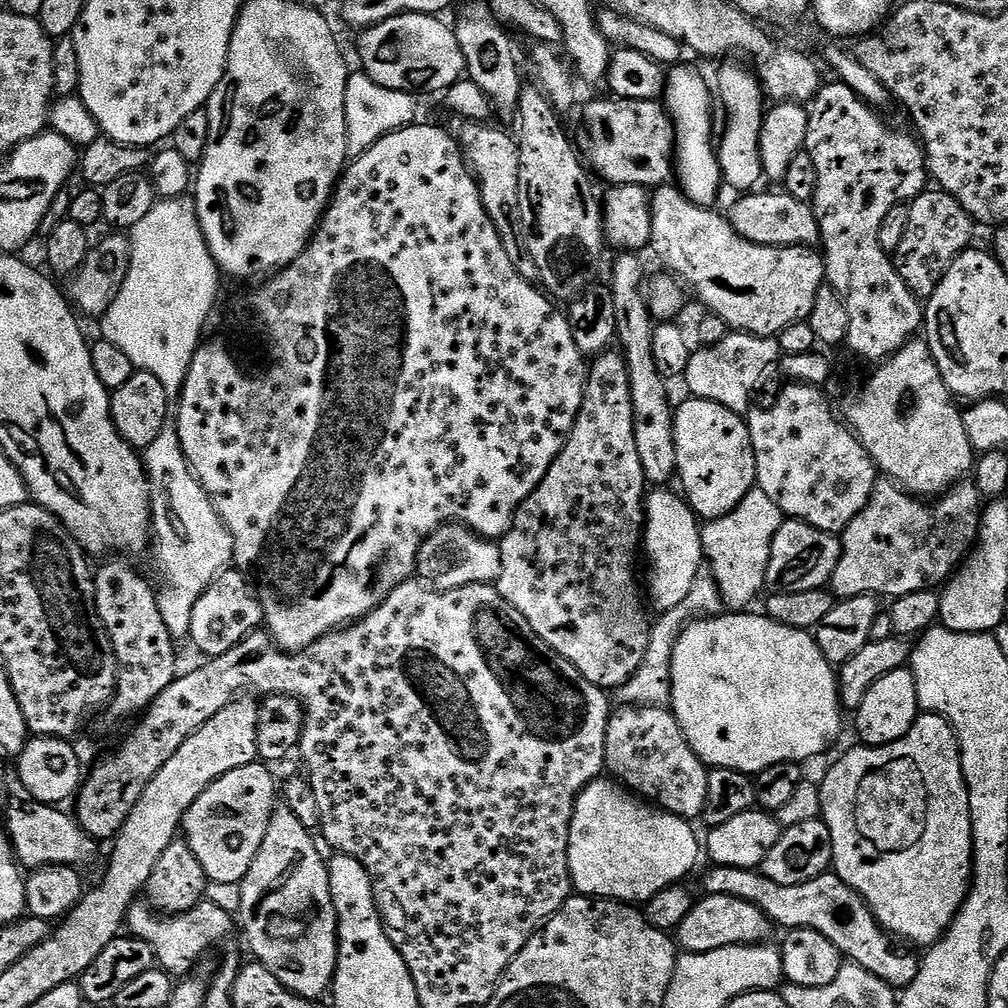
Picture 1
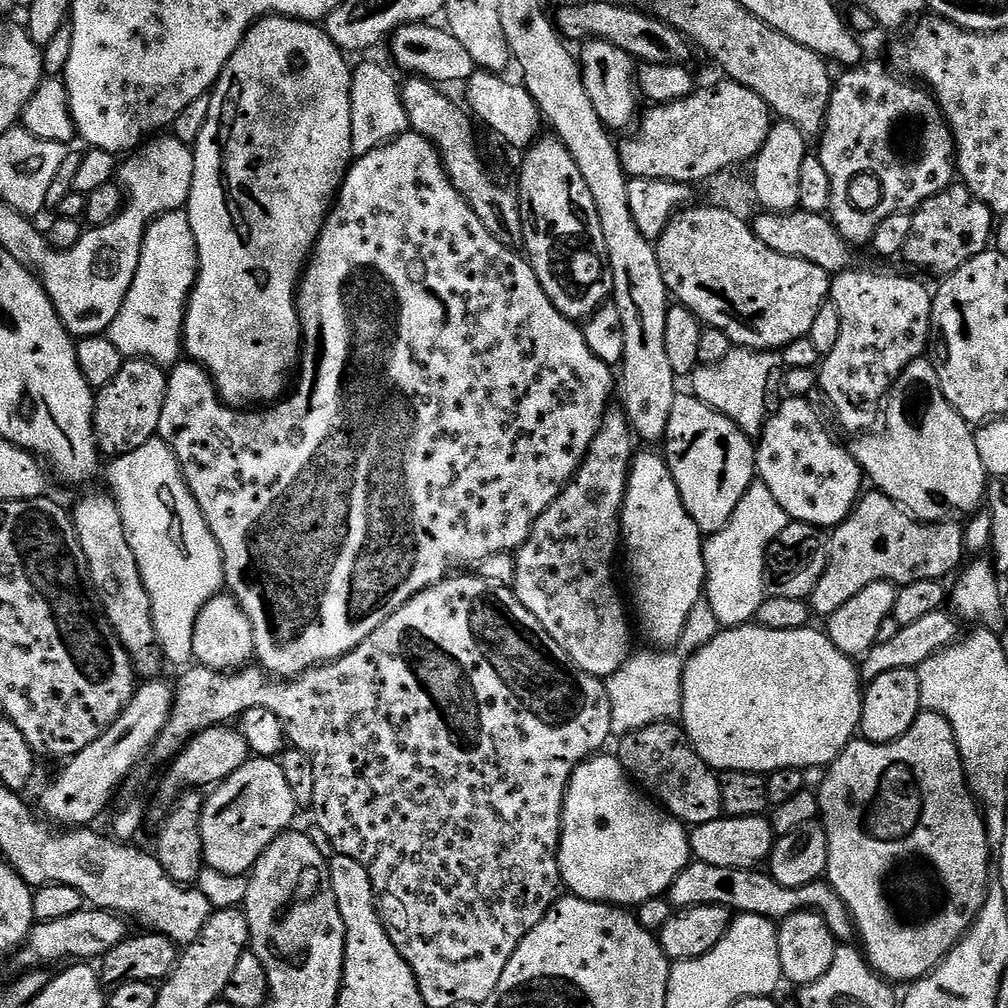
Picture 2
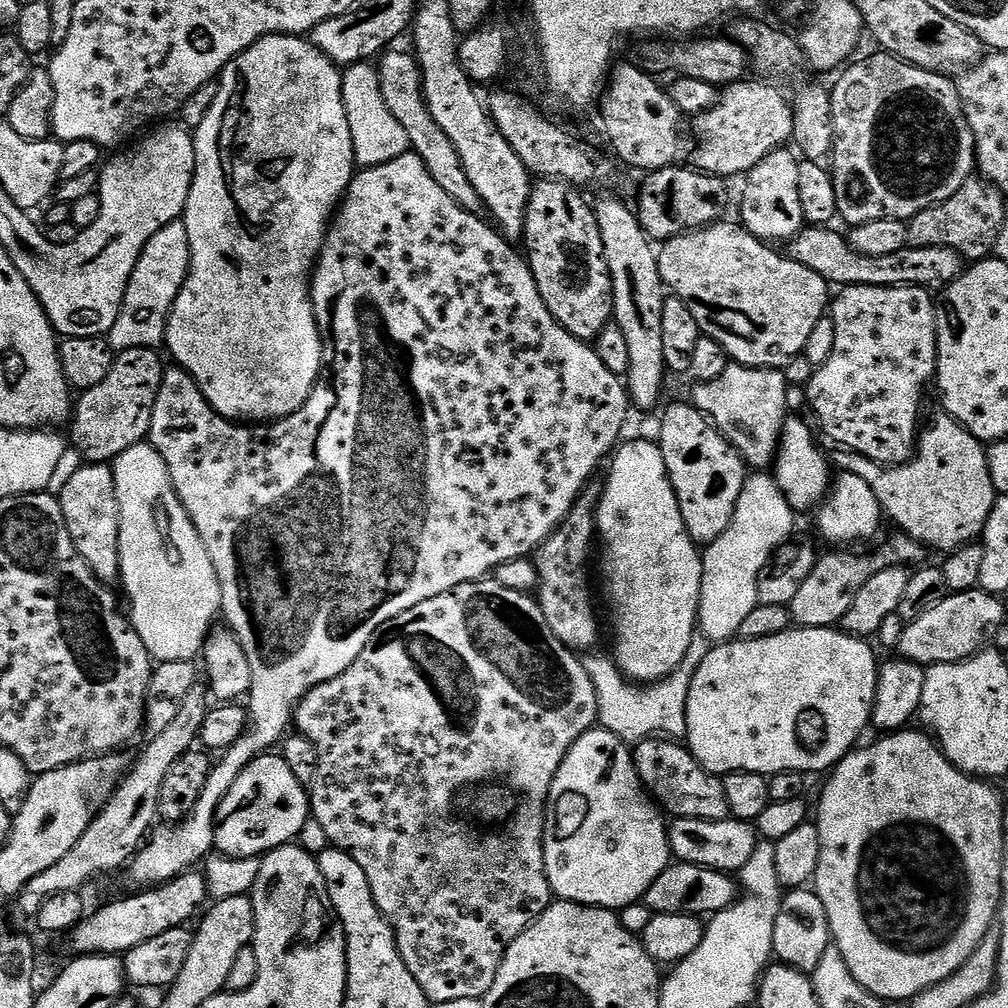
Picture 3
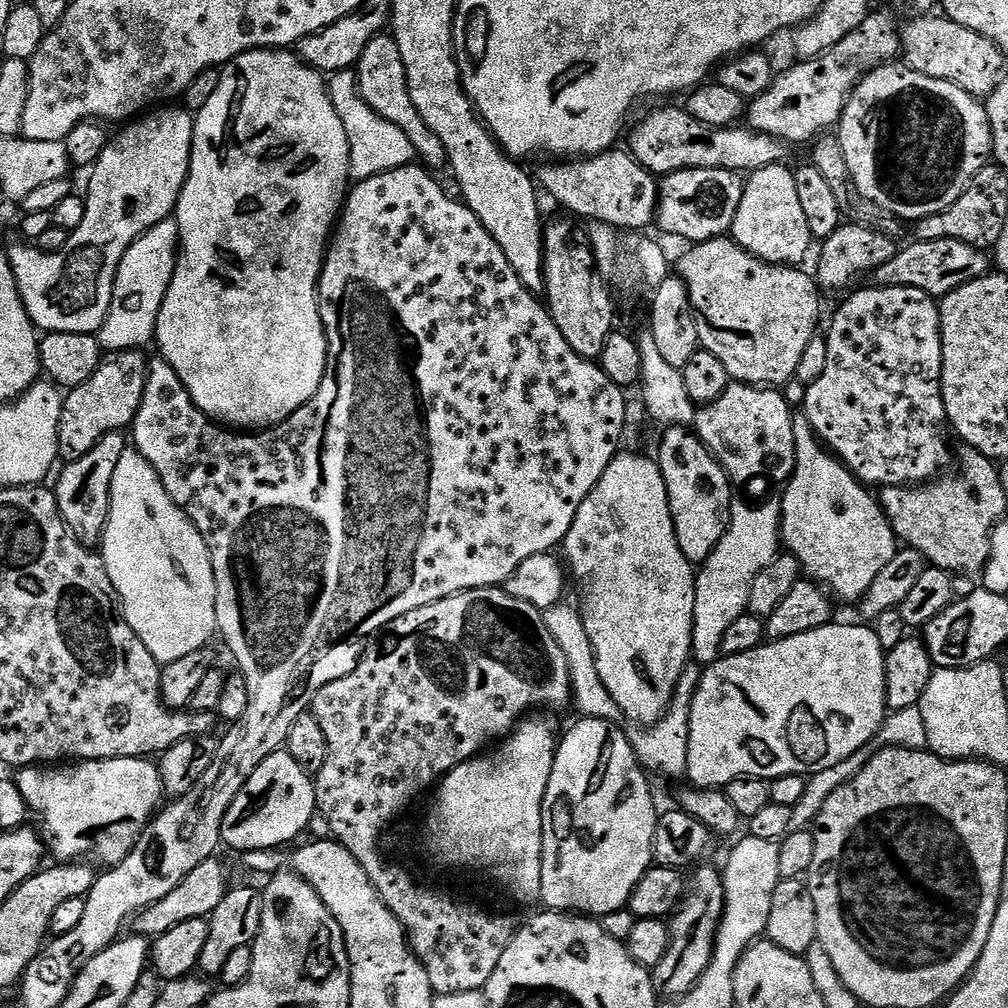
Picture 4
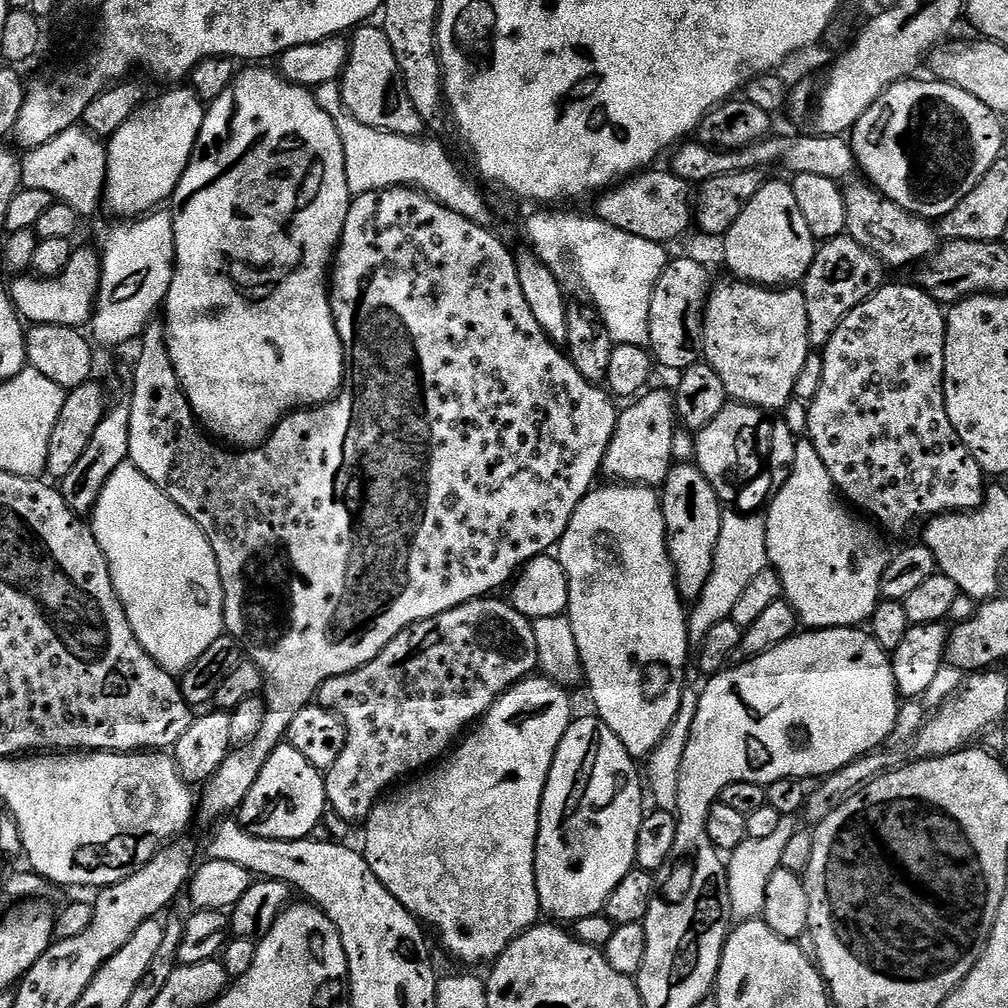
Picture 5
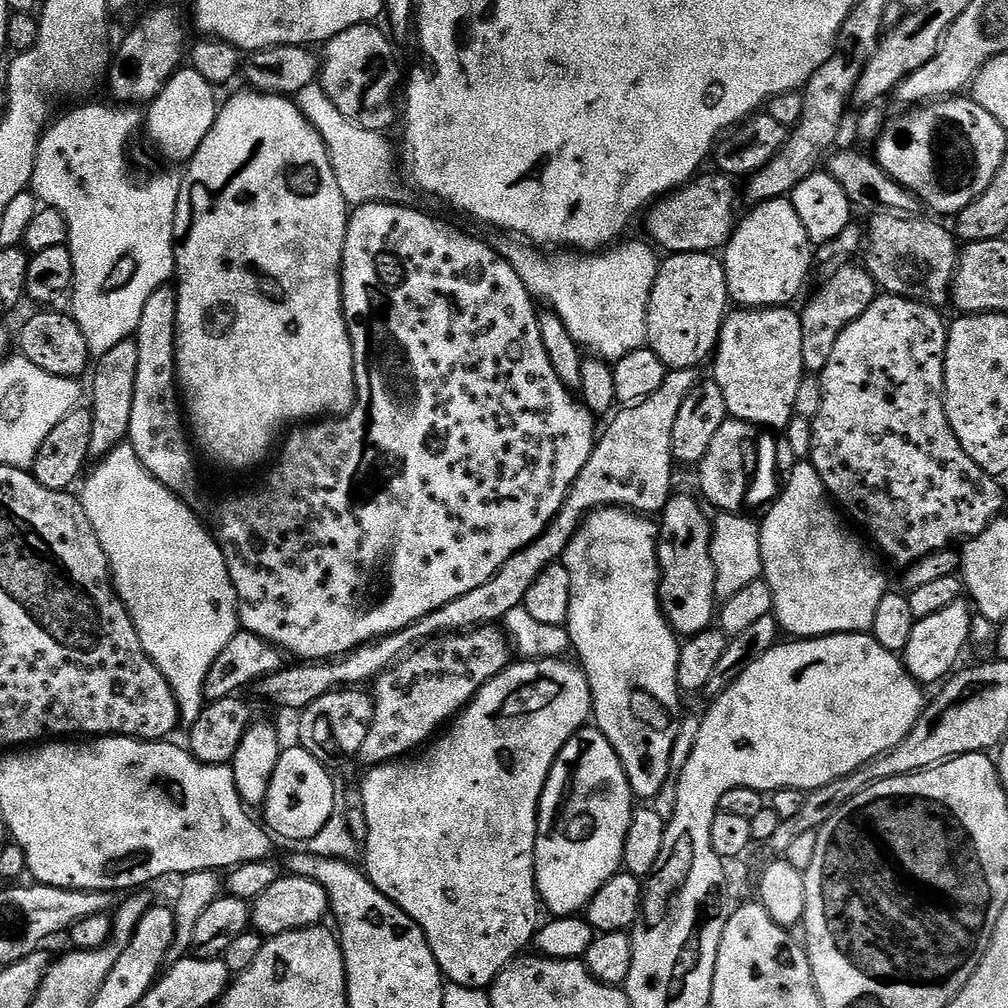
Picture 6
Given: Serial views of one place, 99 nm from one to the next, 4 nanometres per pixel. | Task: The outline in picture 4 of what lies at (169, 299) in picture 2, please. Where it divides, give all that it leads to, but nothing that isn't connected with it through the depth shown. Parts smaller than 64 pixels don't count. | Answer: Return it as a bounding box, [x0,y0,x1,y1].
[98,218,179,353]

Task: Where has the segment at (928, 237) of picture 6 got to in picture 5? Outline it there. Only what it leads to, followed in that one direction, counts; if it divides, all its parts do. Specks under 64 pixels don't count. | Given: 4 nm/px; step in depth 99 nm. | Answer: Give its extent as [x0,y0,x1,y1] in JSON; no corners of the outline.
[843,182,938,269]

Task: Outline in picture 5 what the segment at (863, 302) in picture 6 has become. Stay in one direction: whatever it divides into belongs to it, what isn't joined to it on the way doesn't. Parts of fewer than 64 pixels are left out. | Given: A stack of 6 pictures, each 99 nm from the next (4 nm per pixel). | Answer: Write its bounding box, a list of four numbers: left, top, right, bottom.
[802,234,886,350]

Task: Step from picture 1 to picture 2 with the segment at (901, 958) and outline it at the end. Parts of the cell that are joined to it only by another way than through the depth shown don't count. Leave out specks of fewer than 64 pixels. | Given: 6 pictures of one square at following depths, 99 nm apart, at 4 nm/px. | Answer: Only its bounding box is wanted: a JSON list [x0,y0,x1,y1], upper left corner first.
[666,862,854,942]

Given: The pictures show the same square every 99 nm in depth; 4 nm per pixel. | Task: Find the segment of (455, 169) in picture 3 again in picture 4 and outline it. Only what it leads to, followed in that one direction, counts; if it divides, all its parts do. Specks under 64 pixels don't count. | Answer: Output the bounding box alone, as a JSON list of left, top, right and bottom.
[354,34,448,170]

